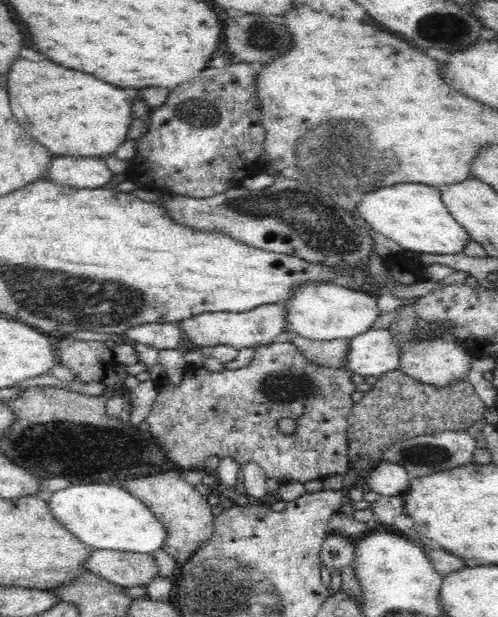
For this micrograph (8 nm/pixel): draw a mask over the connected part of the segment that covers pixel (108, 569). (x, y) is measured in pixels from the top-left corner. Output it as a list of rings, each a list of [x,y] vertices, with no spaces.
[[[93,549],[84,560],[84,570],[125,587],[147,586],[159,577],[151,554],[121,550]]]

